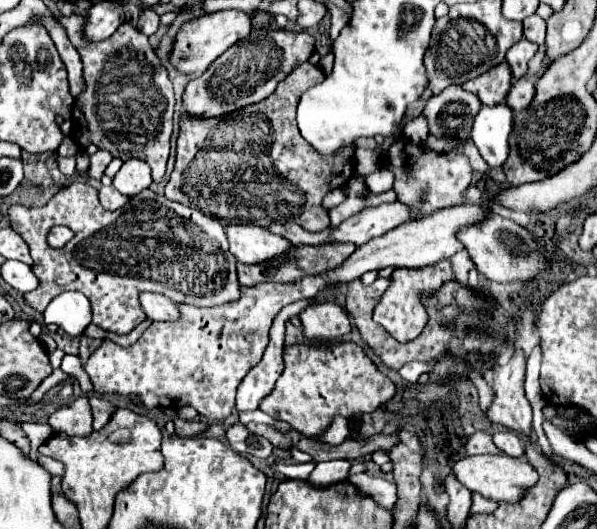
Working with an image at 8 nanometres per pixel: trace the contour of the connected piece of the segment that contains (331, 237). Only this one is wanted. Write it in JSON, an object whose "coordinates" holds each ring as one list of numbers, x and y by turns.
{"coordinates":[[388,203,388,205,378,205,378,207,370,207,370,209,364,209,362,213,342,221,338,227,328,227,326,231,316,231,316,233,310,233,302,227,298,227,296,223,272,223,270,225,270,231,272,233,278,233,282,237,286,237,292,245,326,245,326,243,352,243,356,247,368,243,370,239,374,237,380,237,384,233,388,233,390,229,402,225,410,221,410,209,402,203]]}

